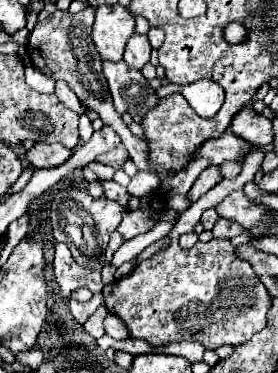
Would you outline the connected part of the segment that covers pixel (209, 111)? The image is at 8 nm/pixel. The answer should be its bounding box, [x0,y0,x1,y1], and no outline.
[156,80,224,118]

